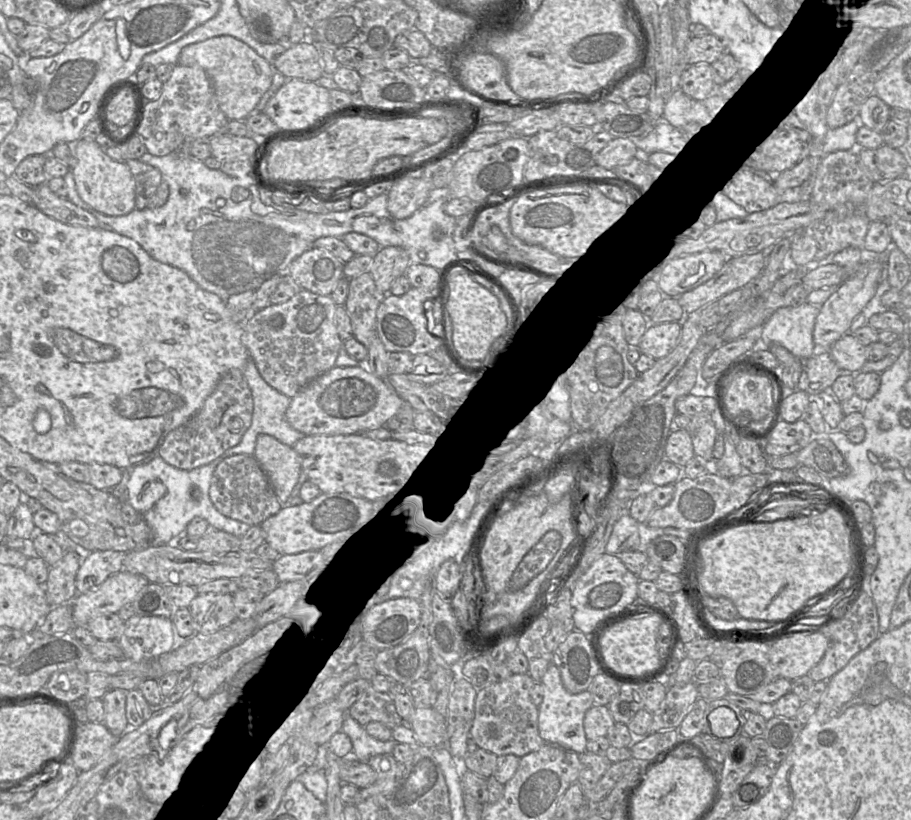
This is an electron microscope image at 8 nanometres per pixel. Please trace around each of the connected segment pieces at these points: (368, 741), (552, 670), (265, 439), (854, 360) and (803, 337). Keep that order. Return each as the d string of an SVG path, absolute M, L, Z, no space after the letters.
M348 711L344 717L341 731L351 739L353 751L350 756L364 763L367 763L373 756L391 754L397 744L393 739L380 741L370 736L365 727L348 714Z
M549 665L540 681L543 687L543 700L538 706L538 730L546 744L559 746L577 754L586 752L587 738L584 732L584 716L594 703L588 690L572 694L563 686L559 669Z
M267 434L258 436L254 457L269 478L280 503L284 505L300 478L301 457L292 447Z
M851 332L834 342L829 348L829 353L840 369L860 370L868 361L867 347L861 344Z
M807 302L777 309L762 325L761 345L779 343L796 358L808 359L817 352L813 329L819 310Z

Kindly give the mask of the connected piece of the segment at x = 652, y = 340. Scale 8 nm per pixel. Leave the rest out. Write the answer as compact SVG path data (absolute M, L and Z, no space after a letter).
M681 321L650 323L638 344L640 354L648 354L655 360L665 357L675 348L681 330Z

